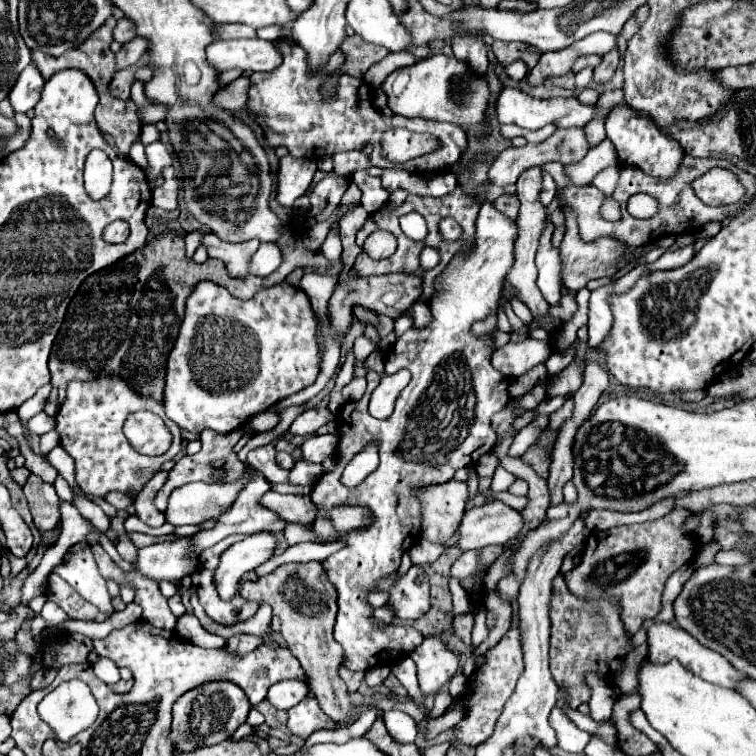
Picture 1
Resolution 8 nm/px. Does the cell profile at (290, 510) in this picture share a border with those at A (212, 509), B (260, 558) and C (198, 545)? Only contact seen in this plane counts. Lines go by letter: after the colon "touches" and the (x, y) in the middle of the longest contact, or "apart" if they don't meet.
A: apart
B: apart
C: touches (271, 509)

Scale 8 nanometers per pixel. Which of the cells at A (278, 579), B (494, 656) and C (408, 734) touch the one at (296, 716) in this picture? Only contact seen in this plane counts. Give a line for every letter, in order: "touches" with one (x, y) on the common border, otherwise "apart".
A: touches (323, 711)
B: apart
C: apart

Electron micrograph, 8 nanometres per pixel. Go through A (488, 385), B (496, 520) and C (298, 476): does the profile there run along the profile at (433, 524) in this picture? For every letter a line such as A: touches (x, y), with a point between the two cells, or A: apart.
A: touches (420, 502)
B: touches (460, 520)
C: apart

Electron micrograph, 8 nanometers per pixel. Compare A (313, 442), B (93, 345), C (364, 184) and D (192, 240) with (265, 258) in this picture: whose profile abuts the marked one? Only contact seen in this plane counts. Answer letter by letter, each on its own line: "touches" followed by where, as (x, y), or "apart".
A: apart
B: touches (281, 255)
C: apart
D: apart

